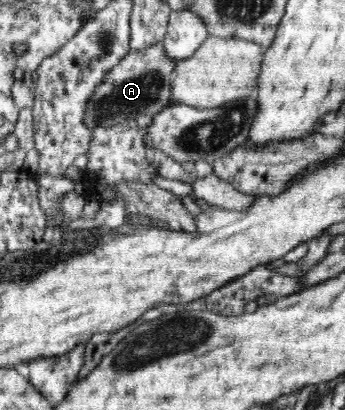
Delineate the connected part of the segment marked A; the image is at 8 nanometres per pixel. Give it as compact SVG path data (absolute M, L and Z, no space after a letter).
M163 41L143 51L130 51L115 68L107 71L107 77L87 99L87 111L83 115L85 126L93 131L97 125L113 127L128 119L157 115L173 102L171 84L175 69L176 61L168 59Z

